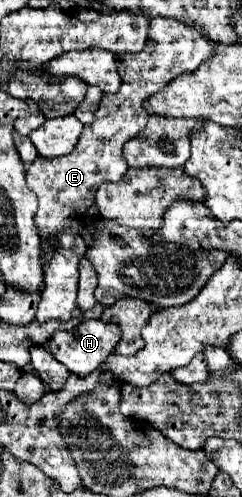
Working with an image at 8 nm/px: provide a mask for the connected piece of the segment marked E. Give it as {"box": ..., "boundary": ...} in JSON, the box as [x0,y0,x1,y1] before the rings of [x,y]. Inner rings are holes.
{"box":[27,16,221,248],"boundary":[[[157,16],[151,20],[151,32],[145,48],[135,54],[117,56],[121,88],[115,94],[105,92],[101,96],[95,118],[83,128],[83,134],[73,152],[61,158],[37,156],[27,170],[27,184],[33,184],[33,192],[39,198],[35,226],[41,242],[57,248],[59,240],[55,234],[71,228],[71,224],[91,208],[97,188],[107,180],[119,182],[123,178],[125,170],[129,168],[123,158],[123,144],[149,122],[149,114],[143,102],[169,86],[175,76],[183,72],[195,72],[203,62],[215,56],[215,48],[219,46],[221,42],[209,40],[199,26],[189,26],[175,18]]]}

